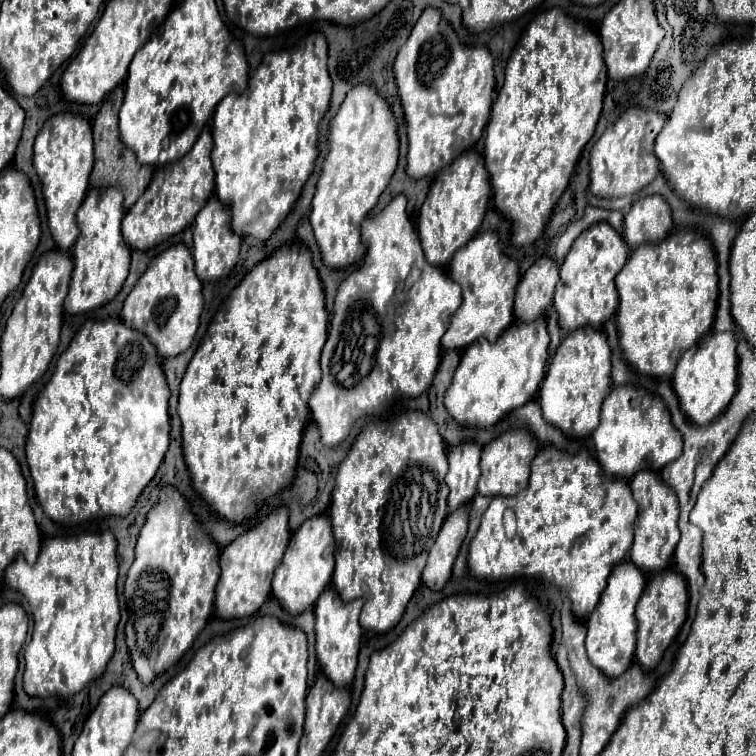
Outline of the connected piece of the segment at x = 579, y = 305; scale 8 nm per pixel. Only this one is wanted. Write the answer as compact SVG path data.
M600 222L584 230L574 246L570 248L564 264L560 266L560 282L556 286L554 306L558 310L558 324L564 332L574 332L578 328L590 326L600 330L602 324L618 308L618 292L614 286L614 276L626 264L630 248L622 234L618 234L608 222Z

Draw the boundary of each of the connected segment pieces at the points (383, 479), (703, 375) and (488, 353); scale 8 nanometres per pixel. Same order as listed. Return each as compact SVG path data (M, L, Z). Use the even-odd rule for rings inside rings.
M406 412L406 414L400 414L400 416L394 416L390 420L376 420L376 422L370 422L364 426L364 430L358 434L358 438L354 440L350 452L346 454L346 458L340 462L340 468L338 468L338 474L336 474L336 484L334 484L334 490L332 490L332 504L330 504L330 524L332 524L332 530L334 530L334 538L336 538L336 570L334 570L334 576L332 576L332 584L334 588L338 590L340 598L342 600L354 600L354 598L362 598L364 600L364 606L362 606L362 614L360 614L360 622L362 622L362 628L364 630L374 630L374 632L388 632L390 628L394 628L404 610L406 610L406 604L410 602L414 590L418 588L420 584L420 574L426 566L426 560L428 560L428 552L444 524L444 518L448 516L448 506L446 506L446 496L448 496L448 490L446 490L446 482L444 482L444 476L446 476L446 446L442 442L442 436L438 434L438 426L434 424L434 420L422 412Z
M708 332L698 340L696 346L686 350L678 360L674 372L674 392L686 416L706 426L714 418L718 418L730 404L732 396L736 394L736 378L738 378L738 356L736 356L736 340L732 332Z
M544 318L530 324L514 322L494 344L486 338L476 340L462 354L452 384L444 394L444 406L450 416L466 428L490 428L514 408L530 402L546 374L548 344L550 336Z

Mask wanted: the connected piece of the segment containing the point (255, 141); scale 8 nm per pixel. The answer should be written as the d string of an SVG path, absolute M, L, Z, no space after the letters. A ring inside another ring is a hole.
M322 32L310 34L290 50L270 52L250 78L246 92L228 94L216 106L212 122L212 162L216 198L222 198L230 206L230 226L236 234L252 236L256 240L268 240L280 222L290 214L298 200L302 186L314 170L318 158L318 126L330 106L332 80L328 74L328 44Z

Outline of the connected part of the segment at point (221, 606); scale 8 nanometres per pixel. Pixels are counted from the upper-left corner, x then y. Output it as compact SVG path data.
M282 506L274 510L266 520L262 520L252 530L240 534L230 546L224 548L220 556L220 580L216 586L216 614L222 620L234 620L252 616L270 596L270 582L278 562L290 540L288 510Z

